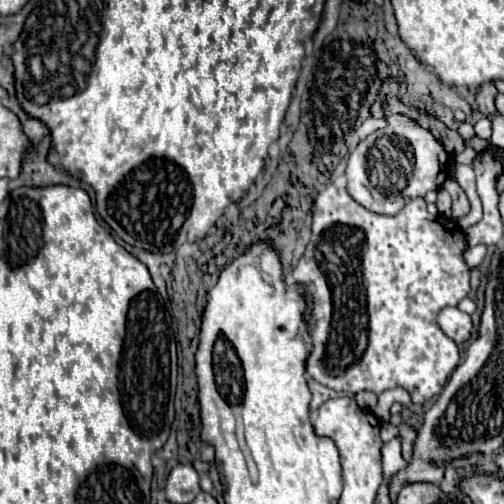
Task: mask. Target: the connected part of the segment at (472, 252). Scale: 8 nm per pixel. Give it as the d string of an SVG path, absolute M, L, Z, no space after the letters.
M477 245L472 248L468 248L464 253L466 264L468 264L471 269L479 267L485 258L486 253L487 247L485 245Z

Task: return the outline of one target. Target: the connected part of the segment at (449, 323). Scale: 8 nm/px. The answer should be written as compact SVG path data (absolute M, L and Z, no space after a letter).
M444 308L438 316L438 324L446 336L450 336L456 344L470 340L472 334L472 318L458 308Z

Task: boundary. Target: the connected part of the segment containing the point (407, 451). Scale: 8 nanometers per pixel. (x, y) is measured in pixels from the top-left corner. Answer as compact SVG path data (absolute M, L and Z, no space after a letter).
M400 424L400 442L402 442L402 455L406 461L410 461L412 458L412 450L414 446L414 436L416 436L416 430L410 426L410 424Z

